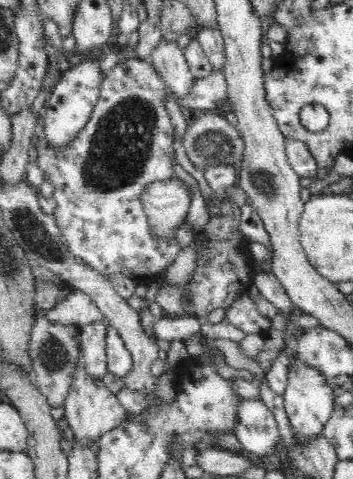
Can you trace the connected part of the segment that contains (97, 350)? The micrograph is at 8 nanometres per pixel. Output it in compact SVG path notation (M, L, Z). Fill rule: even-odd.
M92 321L81 326L81 348L88 373L102 379L107 371L106 338L108 322Z

